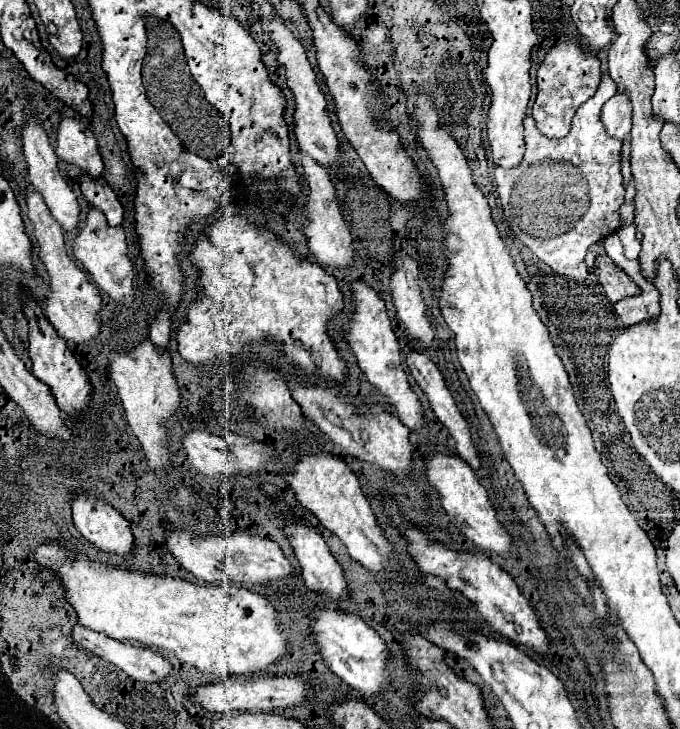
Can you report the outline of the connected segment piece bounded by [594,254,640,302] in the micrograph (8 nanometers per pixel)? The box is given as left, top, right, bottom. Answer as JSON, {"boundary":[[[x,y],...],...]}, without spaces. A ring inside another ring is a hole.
{"boundary":[[[600,254],[596,256],[594,262],[594,272],[608,296],[610,302],[618,302],[626,296],[634,296],[640,294],[640,288],[628,278],[628,274],[624,274],[624,270],[620,270],[610,258],[608,254]]]}

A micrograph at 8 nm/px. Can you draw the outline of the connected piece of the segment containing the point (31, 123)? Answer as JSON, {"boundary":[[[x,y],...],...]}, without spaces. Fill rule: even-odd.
{"boundary":[[[28,120],[28,124],[24,126],[22,132],[22,142],[24,142],[24,158],[28,162],[28,180],[34,186],[34,190],[44,196],[44,202],[52,214],[52,218],[62,226],[64,232],[72,232],[78,228],[78,220],[80,220],[80,206],[78,200],[72,192],[72,188],[66,184],[66,180],[62,178],[60,170],[58,170],[58,158],[54,148],[50,146],[48,134],[42,130],[42,126],[38,124],[38,120]]]}

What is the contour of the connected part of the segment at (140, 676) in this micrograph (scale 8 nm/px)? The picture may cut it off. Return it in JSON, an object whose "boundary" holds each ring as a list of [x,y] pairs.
{"boundary":[[[74,626],[74,642],[82,644],[86,642],[86,646],[104,646],[104,660],[118,666],[122,672],[126,672],[132,680],[138,680],[138,682],[162,682],[170,676],[172,672],[172,666],[166,658],[162,658],[160,654],[152,652],[150,648],[138,648],[138,646],[130,646],[130,644],[124,644],[124,642],[118,642],[118,640],[112,640],[108,638],[106,634],[102,632],[94,632],[94,630],[88,630],[84,626]]]}

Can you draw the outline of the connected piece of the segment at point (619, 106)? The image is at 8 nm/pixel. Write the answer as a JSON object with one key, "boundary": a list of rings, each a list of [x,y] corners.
{"boundary":[[[616,94],[602,106],[602,122],[606,126],[606,132],[612,138],[618,138],[618,140],[626,138],[632,126],[630,112],[632,108],[630,108],[626,94]]]}

